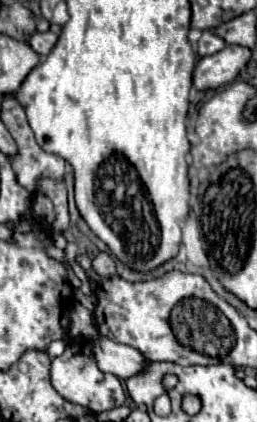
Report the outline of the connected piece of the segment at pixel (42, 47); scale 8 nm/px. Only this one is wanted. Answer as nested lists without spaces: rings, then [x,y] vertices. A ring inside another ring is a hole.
[[[52,31],[34,33],[34,35],[30,37],[30,47],[32,47],[36,53],[40,53],[42,57],[46,57],[46,55],[50,53],[50,49],[56,45],[56,41],[58,41],[58,35],[52,33]]]

